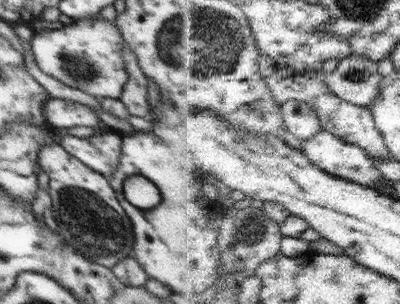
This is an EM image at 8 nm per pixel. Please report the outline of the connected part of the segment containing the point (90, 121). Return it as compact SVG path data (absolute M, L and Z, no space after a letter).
M50 98L44 106L45 120L53 127L94 127L98 123L96 115L80 103L68 99Z

